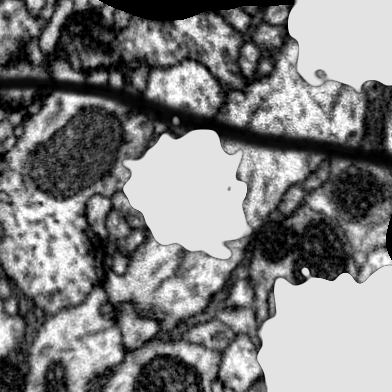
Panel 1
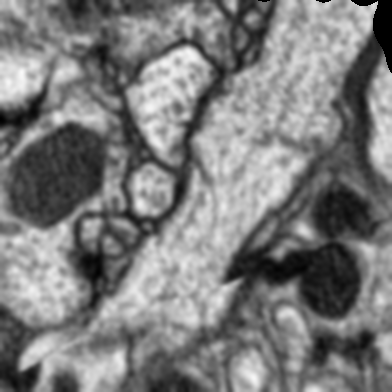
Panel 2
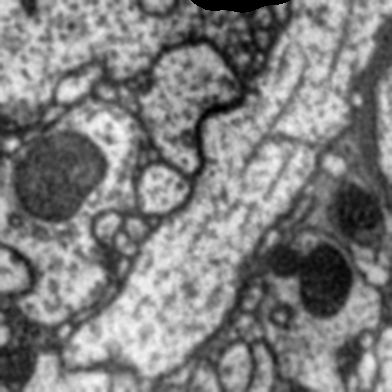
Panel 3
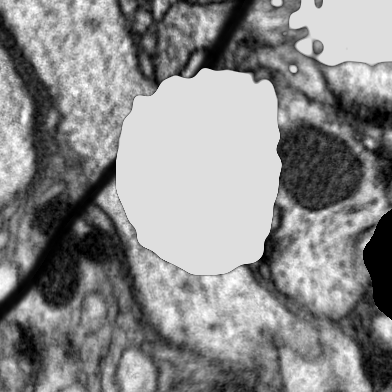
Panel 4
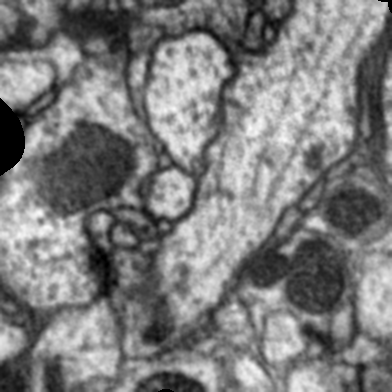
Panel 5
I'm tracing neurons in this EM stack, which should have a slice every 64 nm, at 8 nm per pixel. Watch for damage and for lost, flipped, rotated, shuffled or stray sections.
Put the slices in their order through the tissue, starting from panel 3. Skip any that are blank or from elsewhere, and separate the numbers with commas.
3, 4, 2, 1, 5

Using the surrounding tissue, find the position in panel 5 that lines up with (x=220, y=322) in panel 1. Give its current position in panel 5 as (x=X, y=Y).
(x=220, y=336)

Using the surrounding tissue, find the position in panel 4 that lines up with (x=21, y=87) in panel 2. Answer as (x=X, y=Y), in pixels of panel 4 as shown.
(x=353, y=74)

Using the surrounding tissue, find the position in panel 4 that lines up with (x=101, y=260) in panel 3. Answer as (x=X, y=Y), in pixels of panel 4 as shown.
(x=272, y=250)

